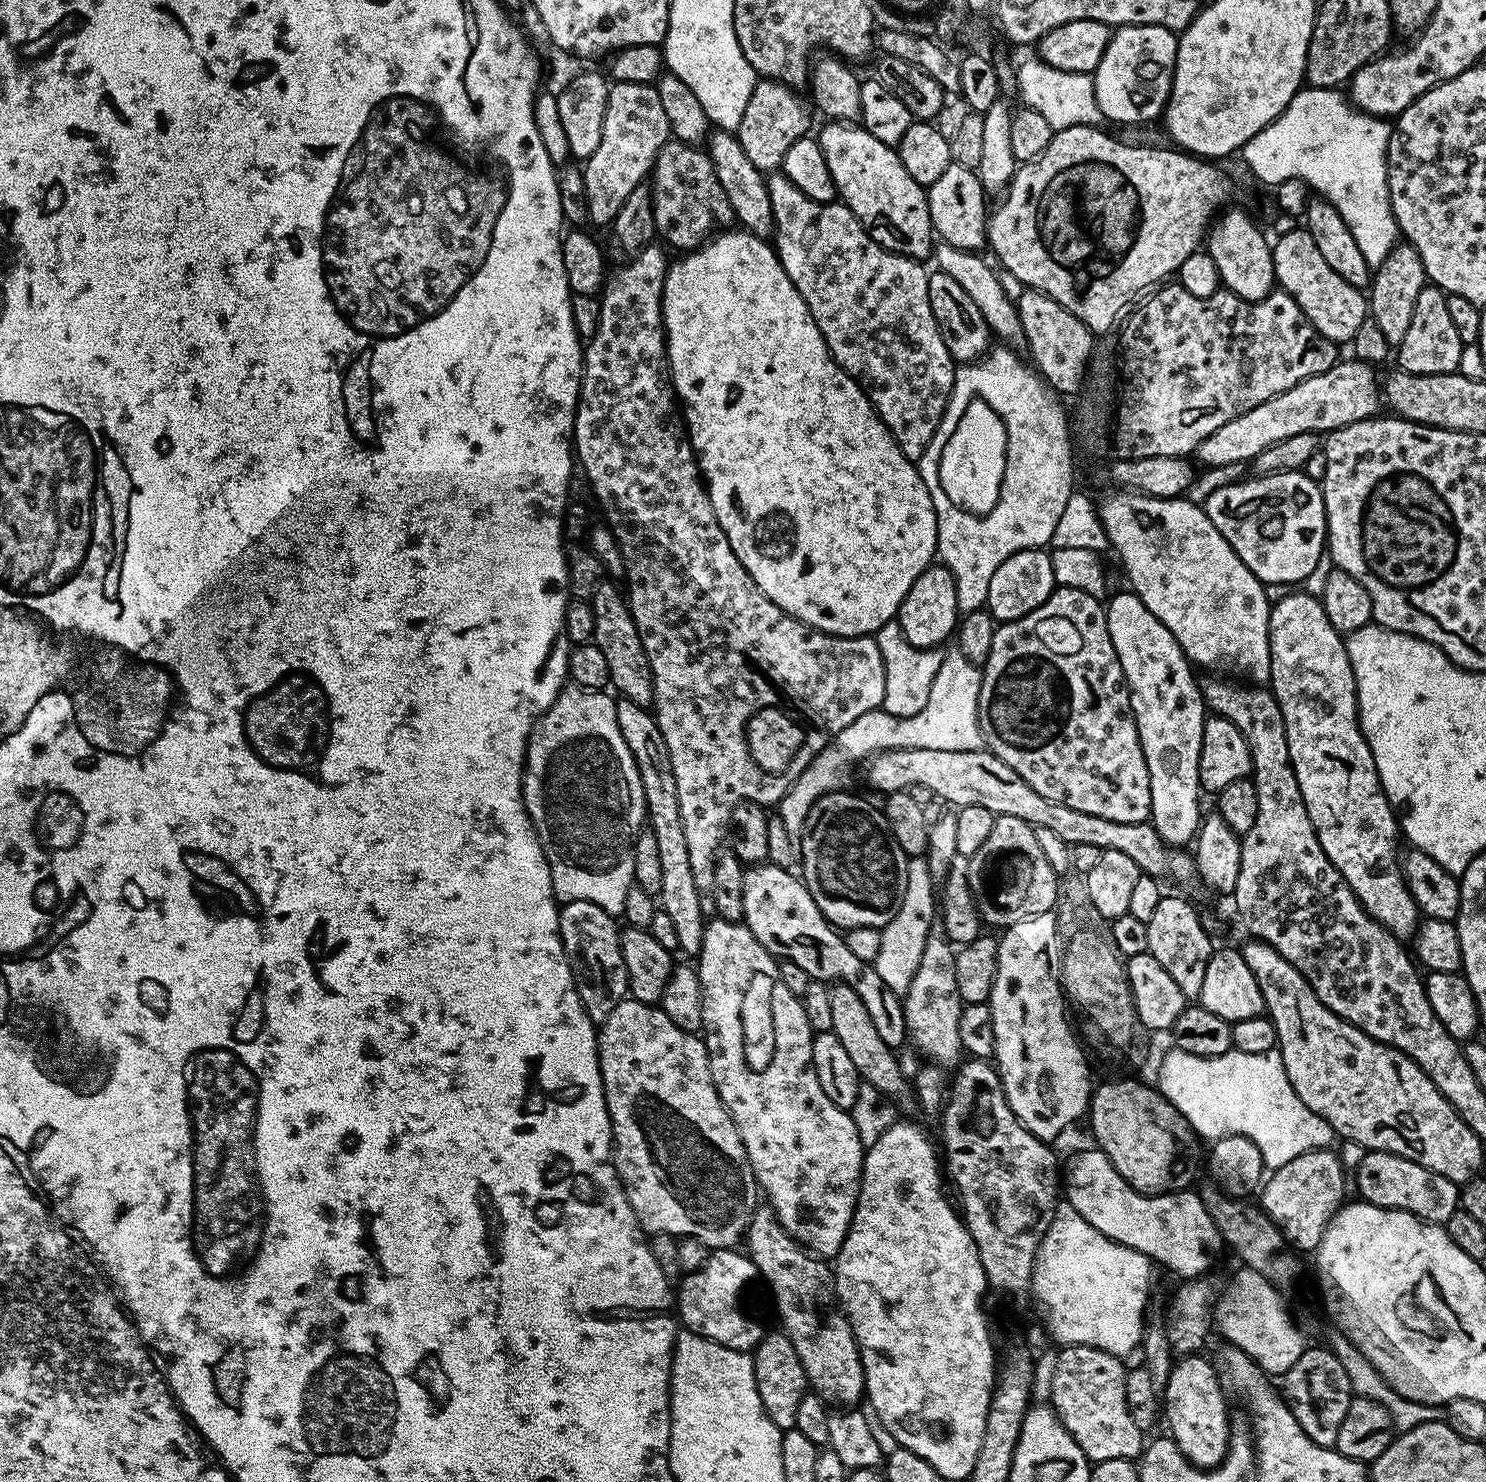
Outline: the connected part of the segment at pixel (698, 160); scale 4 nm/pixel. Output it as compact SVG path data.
M669 139L652 164L650 187L652 217L659 239L664 239L665 245L681 248L681 253L687 254L707 244L717 229L731 225L736 219L730 198L726 198L726 190L722 190L722 182L718 182L714 166L703 147Z

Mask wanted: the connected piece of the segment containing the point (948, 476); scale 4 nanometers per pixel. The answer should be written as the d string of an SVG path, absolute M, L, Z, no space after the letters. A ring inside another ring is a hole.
M984 398L970 400L964 414L956 422L954 430L940 446L936 460L938 488L942 490L946 504L952 510L984 510L982 518L988 518L1002 504L1002 482L1010 464L1010 428L1008 420L994 408L988 410Z

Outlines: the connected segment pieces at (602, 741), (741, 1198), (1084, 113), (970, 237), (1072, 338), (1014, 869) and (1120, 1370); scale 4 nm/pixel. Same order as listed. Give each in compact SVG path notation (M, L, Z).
M575 686L561 687L556 700L550 705L548 711L537 720L528 735L528 748L524 752L524 805L528 811L530 822L538 834L538 842L542 846L542 854L550 866L552 889L557 901L569 904L575 900L594 902L594 906L602 906L611 916L619 917L624 910L626 890L630 890L634 883L634 846L646 824L644 810L644 791L638 774L638 766L622 738L622 730L618 730L616 717L616 700L608 697L607 691L590 692L586 688Z
M625 998L622 1002L618 1002L618 1006L614 1006L610 1018L606 1018L606 1022L599 1025L596 1052L600 1056L602 1086L608 1107L608 1117L612 1123L616 1174L620 1177L621 1184L624 1185L624 1193L638 1218L641 1228L648 1234L665 1232L677 1238L685 1236L698 1238L702 1242L706 1242L706 1246L710 1250L718 1248L735 1249L739 1245L736 1243L739 1240L741 1243L745 1239L752 1216L758 1207L758 1201L756 1201L758 1185L756 1175L752 1173L752 1164L748 1161L746 1146L742 1146L742 1138L738 1134L736 1124L730 1118L730 1114L714 1086L714 1078L710 1074L708 1048L704 1045L703 1039L697 1033L678 1030L678 1026L674 1026L674 1022L670 1022L670 1018L666 1018L666 1014L659 1006Z
M1033 58L1024 60L1016 68L1016 87L1027 107L1038 110L1038 114L1046 117L1046 122L1054 130L1090 124L1101 123L1100 107L1096 101L1096 82L1087 72L1067 72L1050 66L1046 61Z
M952 163L942 173L942 178L938 178L938 182L927 185L926 191L932 226L935 235L943 243L969 250L985 247L990 208L989 205L984 205L986 193L973 169Z
M1025 290L1015 305L1020 315L1026 348L1032 351L1031 363L1035 371L1057 393L1079 393L1084 383L1084 373L1088 371L1088 359L1094 343L1093 333L1088 331L1077 316L1070 314L1070 310L1066 310L1044 292Z
M997 816L994 830L990 830L990 838L986 838L986 843L978 849L978 854L968 857L968 881L976 909L980 911L981 921L985 925L993 924L997 930L1053 911L1058 904L1056 880L1058 874L1050 866L1050 862L1046 862L1046 854L1042 854L1042 846L1038 846L1038 838L1034 838L1034 827L1021 818Z
M1081 1344L1065 1347L1056 1357L1050 1407L1089 1462L1135 1461L1145 1447L1145 1437L1126 1410L1124 1363L1106 1350Z

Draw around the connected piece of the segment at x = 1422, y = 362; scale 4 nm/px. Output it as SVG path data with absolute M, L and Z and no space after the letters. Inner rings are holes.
M1425 286L1418 294L1418 302L1414 302L1414 315L1410 317L1410 330L1406 330L1406 338L1395 349L1399 371L1410 374L1446 374L1455 372L1460 367L1460 356L1466 345L1458 338L1458 330L1450 318L1446 306L1448 296L1435 286Z

